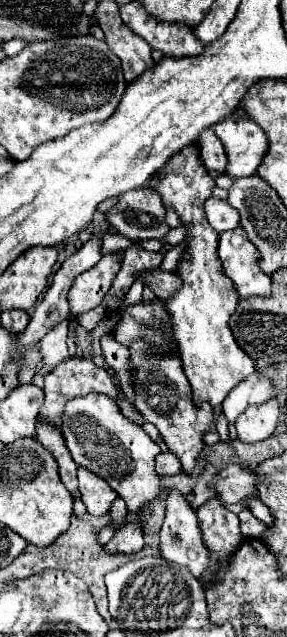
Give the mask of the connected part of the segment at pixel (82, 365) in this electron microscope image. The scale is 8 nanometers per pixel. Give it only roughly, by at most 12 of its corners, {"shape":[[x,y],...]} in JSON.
{"shape":[[70,357],[44,377],[40,419],[56,429],[70,399],[118,399],[106,367]]}

